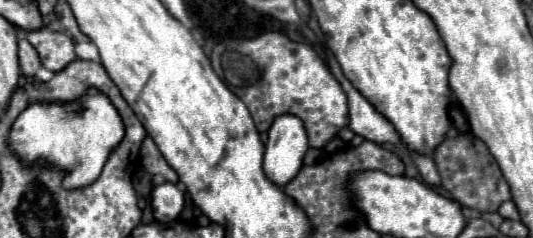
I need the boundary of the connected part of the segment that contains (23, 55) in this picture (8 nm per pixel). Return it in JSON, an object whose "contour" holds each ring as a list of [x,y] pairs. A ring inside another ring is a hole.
{"contour":[[[19,33],[19,65],[21,65],[23,75],[27,75],[27,77],[33,77],[37,73],[37,69],[41,67],[37,51],[21,33]]]}

